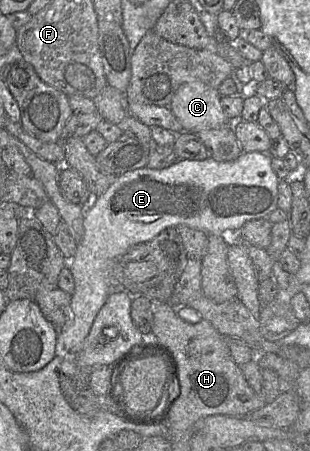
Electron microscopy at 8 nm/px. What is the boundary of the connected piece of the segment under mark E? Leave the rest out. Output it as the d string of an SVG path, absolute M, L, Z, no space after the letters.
M243 152L236 160L229 162L217 161L212 157L204 160L179 159L164 169L146 166L117 177L90 208L85 208L84 234L68 262L75 288L71 294L71 318L58 329L60 349L71 356L82 350L93 321L110 294L112 267L117 260L122 260L132 245L149 242L162 230L178 225L198 229L209 235L230 236L250 220L267 218L278 208L279 178L271 167L271 161L272 157L268 153Z

